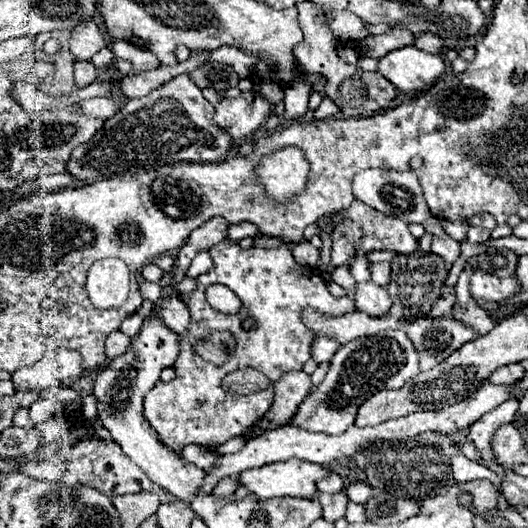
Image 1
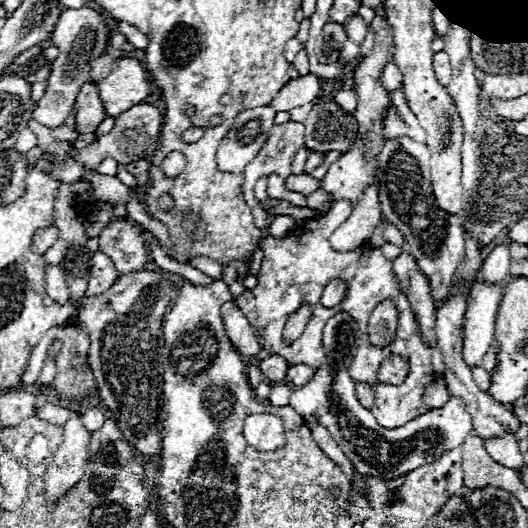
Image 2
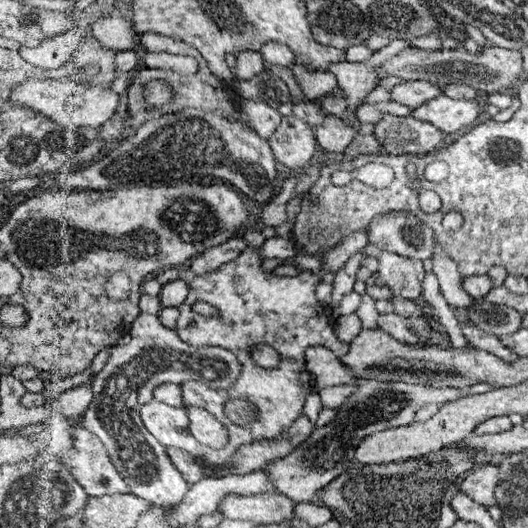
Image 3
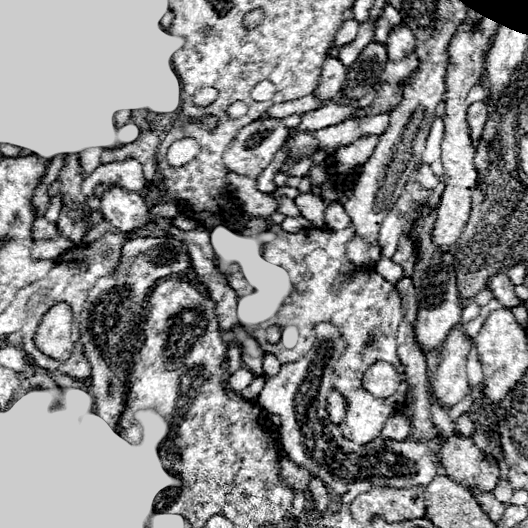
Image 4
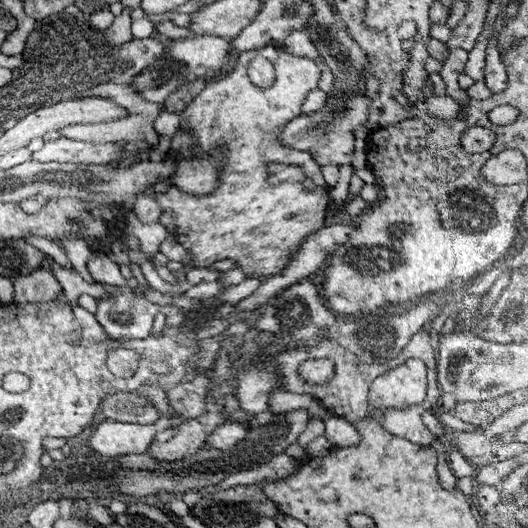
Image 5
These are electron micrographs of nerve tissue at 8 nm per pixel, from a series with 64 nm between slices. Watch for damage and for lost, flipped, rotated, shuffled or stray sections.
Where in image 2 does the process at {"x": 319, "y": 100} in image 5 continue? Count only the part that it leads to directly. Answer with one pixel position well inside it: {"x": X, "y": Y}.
{"x": 366, "y": 392}

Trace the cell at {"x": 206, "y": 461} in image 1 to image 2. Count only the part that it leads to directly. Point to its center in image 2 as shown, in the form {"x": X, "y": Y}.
{"x": 437, "y": 394}

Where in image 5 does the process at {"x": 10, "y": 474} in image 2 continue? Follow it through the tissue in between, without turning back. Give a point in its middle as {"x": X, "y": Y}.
{"x": 512, "y": 418}

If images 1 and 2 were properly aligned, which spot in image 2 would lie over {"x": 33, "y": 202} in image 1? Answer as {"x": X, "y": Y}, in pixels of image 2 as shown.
{"x": 170, "y": 486}

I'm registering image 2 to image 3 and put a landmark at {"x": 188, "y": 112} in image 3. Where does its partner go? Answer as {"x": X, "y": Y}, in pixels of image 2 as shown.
{"x": 96, "y": 353}

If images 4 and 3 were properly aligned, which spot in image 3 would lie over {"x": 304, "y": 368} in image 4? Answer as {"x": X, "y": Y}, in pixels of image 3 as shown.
{"x": 179, "y": 346}

